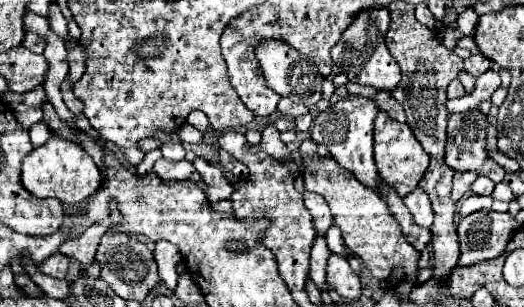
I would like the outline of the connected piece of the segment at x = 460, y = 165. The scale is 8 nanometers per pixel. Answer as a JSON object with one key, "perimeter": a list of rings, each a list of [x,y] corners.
{"perimeter":[[[475,109],[467,113],[457,113],[449,115],[449,125],[447,125],[447,145],[445,145],[445,163],[453,171],[475,171],[477,175],[485,175],[491,181],[499,183],[507,175],[501,165],[491,161],[483,149],[487,139],[487,121],[485,117]]]}

